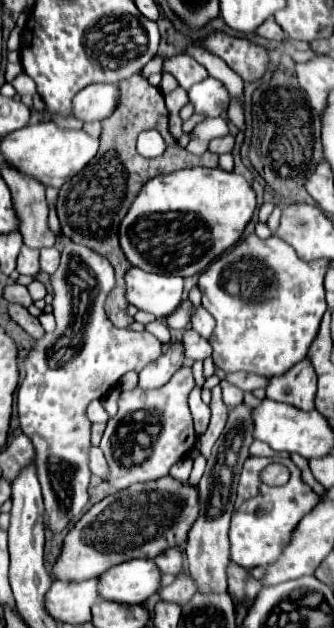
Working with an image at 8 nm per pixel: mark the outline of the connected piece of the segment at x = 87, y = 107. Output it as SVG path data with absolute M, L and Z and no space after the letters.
M93 83L79 91L73 99L73 117L81 121L103 121L119 103L117 83Z

